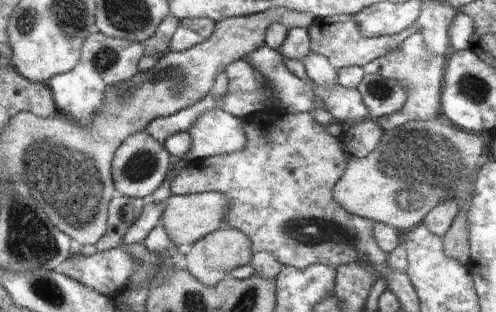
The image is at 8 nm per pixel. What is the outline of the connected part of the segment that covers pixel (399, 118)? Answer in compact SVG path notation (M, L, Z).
M417 32L408 36L394 51L388 52L388 55L383 55L362 66L366 76L400 79L407 86L408 98L400 112L378 119L383 131L396 129L407 121L442 118L440 94L445 64L445 56L434 55L428 52L422 36Z

